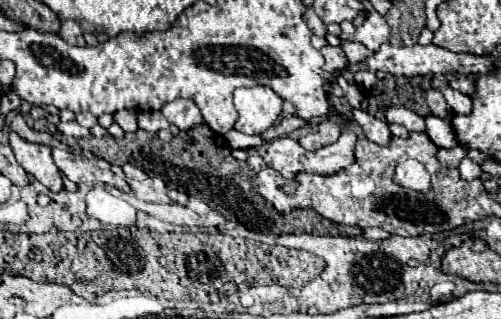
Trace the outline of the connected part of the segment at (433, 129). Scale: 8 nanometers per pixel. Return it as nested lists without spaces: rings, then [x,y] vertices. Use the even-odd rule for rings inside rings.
[[[427,116],[425,118],[427,122],[427,136],[433,140],[435,146],[439,148],[455,148],[459,142],[457,142],[457,136],[455,136],[455,130],[449,122],[437,118],[437,116]]]

